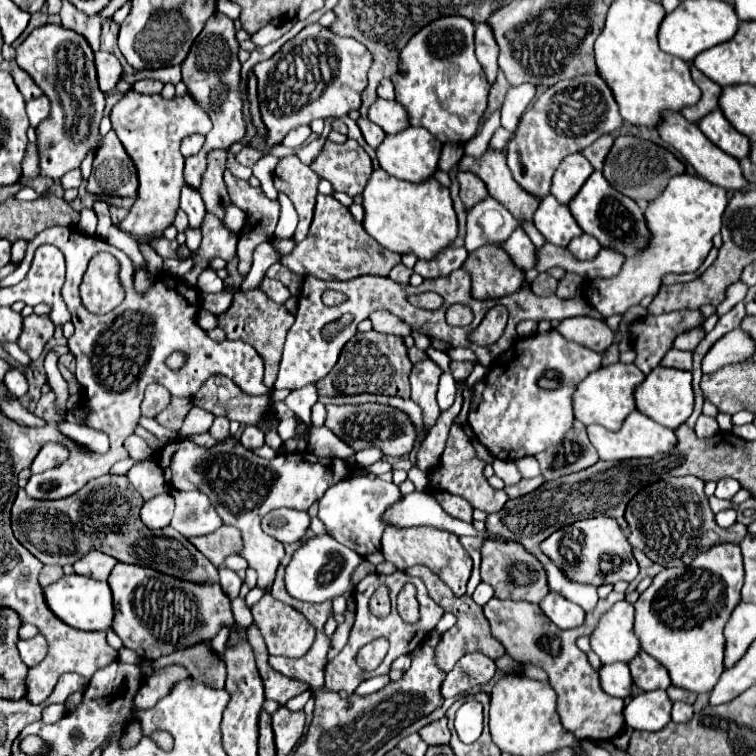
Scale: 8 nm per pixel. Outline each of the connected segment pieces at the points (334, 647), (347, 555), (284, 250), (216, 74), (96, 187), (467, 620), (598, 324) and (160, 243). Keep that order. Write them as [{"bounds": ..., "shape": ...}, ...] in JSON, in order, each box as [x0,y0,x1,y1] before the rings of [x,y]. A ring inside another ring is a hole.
[{"bounds":[328,610,354,660],"shape":[[[346,610],[346,612],[344,612],[344,618],[346,618],[346,620],[336,628],[336,632],[334,632],[334,636],[332,636],[330,650],[328,650],[328,660],[332,660],[332,658],[344,648],[348,636],[350,636],[350,630],[352,630],[352,624],[354,624],[354,612]]]},{"bounds":[284,534,362,604],"shape":[[[328,534],[316,536],[312,540],[304,542],[294,552],[294,556],[286,568],[286,576],[284,576],[286,592],[296,600],[312,602],[312,604],[332,600],[332,598],[340,596],[342,592],[352,590],[350,576],[360,562],[362,562],[362,556],[356,556],[356,552],[352,552],[350,548],[332,540],[332,536],[328,536]]]},{"bounds":[272,238,296,256],"shape":[[[274,238],[274,240],[272,240],[272,246],[274,246],[274,250],[276,250],[280,256],[286,256],[286,254],[290,254],[290,252],[294,250],[296,242],[294,242],[292,238]]]},{"bounds":[182,12,246,188],"shape":[[[216,12],[212,18],[208,18],[204,30],[196,38],[196,44],[192,46],[188,58],[182,64],[182,80],[188,86],[188,92],[202,104],[202,108],[210,114],[210,120],[214,124],[212,132],[206,134],[206,142],[202,150],[196,156],[186,158],[184,166],[184,178],[190,188],[200,188],[202,174],[206,172],[206,158],[212,150],[226,150],[234,142],[238,142],[246,128],[242,120],[242,100],[238,96],[238,84],[240,84],[240,62],[238,62],[238,42],[234,36],[234,22]]]},{"bounds":[86,130,138,196],"shape":[[[110,130],[94,156],[86,190],[98,196],[136,196],[136,188],[138,176],[132,158],[124,152],[116,132]]]},{"bounds":[406,566,504,672],"shape":[[[412,566],[412,568],[406,568],[406,574],[420,578],[420,580],[424,582],[424,586],[428,588],[428,596],[430,596],[440,608],[444,608],[444,612],[452,612],[452,614],[458,618],[458,622],[456,622],[448,632],[444,632],[444,640],[440,640],[440,644],[436,646],[436,666],[438,666],[442,672],[448,672],[448,670],[450,670],[464,654],[468,654],[468,652],[482,652],[482,654],[486,654],[486,656],[492,658],[492,660],[498,660],[498,658],[504,654],[504,646],[492,636],[490,624],[488,624],[488,620],[486,620],[482,608],[480,608],[468,594],[456,598],[456,596],[452,594],[452,590],[450,590],[444,582],[440,582],[438,576],[436,576],[434,572],[430,572],[426,566]]]},{"bounds":[556,318,614,352],"shape":[[[596,318],[562,320],[556,326],[556,332],[560,332],[566,340],[582,344],[594,352],[604,352],[614,340],[614,332],[606,326],[606,322],[596,320]]]},{"bounds":[151,237,182,260],"shape":[[[162,237],[159,240],[154,240],[151,245],[163,258],[175,258],[177,260],[182,260],[177,253],[179,244],[176,240],[169,241]]]}]

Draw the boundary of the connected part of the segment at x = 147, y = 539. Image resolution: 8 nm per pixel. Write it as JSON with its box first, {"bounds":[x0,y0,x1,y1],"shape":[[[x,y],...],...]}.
{"bounds":[12,474,218,584],"shape":[[[106,474],[90,480],[76,496],[60,500],[34,500],[24,490],[18,490],[12,506],[14,536],[42,564],[66,566],[88,554],[88,550],[100,550],[118,562],[146,566],[180,580],[196,584],[218,582],[218,568],[208,564],[208,558],[200,556],[180,532],[166,526],[156,536],[142,524],[140,508],[144,500],[138,490],[128,490],[128,486],[126,476]]]}

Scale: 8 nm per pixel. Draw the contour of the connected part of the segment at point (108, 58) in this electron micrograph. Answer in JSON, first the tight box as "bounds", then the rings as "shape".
{"bounds":[94,52,122,94],"shape":[[[94,52],[94,64],[96,64],[96,74],[98,74],[98,84],[100,84],[100,90],[104,94],[112,92],[122,76],[122,66],[118,62],[118,58],[110,52]]]}

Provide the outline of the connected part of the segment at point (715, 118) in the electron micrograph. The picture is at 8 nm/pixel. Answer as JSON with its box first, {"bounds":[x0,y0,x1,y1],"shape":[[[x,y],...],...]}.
{"bounds":[698,110,750,160],"shape":[[[720,110],[704,116],[704,120],[700,120],[698,126],[706,134],[706,138],[710,142],[714,142],[726,154],[730,154],[738,160],[746,158],[750,154],[750,140],[746,136],[742,136],[738,130],[734,130],[732,124],[724,118],[724,114]]]}

